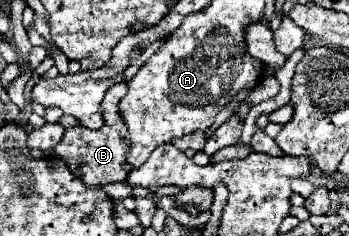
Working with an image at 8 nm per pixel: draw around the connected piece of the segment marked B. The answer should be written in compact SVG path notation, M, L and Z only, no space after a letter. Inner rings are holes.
M117 82L113 84L103 102L101 102L101 114L103 114L103 126L99 130L87 130L85 126L73 126L65 128L65 134L61 142L55 146L55 156L65 160L69 170L79 176L87 186L101 186L107 182L123 182L129 174L129 166L125 164L125 152L129 150L129 140L125 132L125 124L119 114L119 100L127 94L129 86L127 82Z

